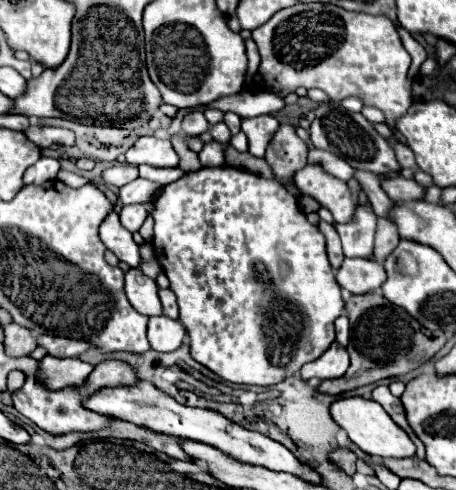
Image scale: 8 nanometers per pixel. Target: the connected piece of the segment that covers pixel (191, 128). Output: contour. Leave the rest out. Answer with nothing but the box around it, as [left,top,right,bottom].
[182,112,210,136]

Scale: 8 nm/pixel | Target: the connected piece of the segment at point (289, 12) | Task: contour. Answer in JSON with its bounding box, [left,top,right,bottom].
[252,4,412,146]

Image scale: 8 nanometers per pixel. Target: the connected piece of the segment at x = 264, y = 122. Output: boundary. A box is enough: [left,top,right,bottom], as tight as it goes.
[242,114,280,158]

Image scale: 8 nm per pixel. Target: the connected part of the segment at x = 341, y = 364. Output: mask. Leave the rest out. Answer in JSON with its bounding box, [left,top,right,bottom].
[300,342,350,380]

